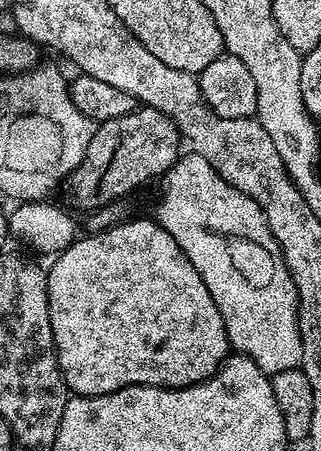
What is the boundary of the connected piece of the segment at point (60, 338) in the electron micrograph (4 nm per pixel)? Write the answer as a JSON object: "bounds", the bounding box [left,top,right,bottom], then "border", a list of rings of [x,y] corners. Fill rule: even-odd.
{"bounds":[47,218,231,398],"border":[[[137,218],[134,222],[122,220],[117,225],[110,226],[108,230],[101,230],[98,234],[78,237],[66,250],[56,255],[52,262],[53,267],[48,267],[47,270],[49,279],[47,300],[49,301],[53,346],[57,350],[57,362],[61,366],[65,385],[74,395],[94,398],[100,394],[110,394],[121,390],[124,386],[163,386],[166,388],[196,386],[198,382],[212,378],[226,361],[231,347],[225,331],[225,321],[221,318],[219,308],[215,300],[211,300],[211,292],[207,292],[207,284],[203,284],[203,276],[195,272],[195,264],[187,260],[179,244],[175,244],[175,240],[156,220],[149,219],[149,222],[145,218]]]}

